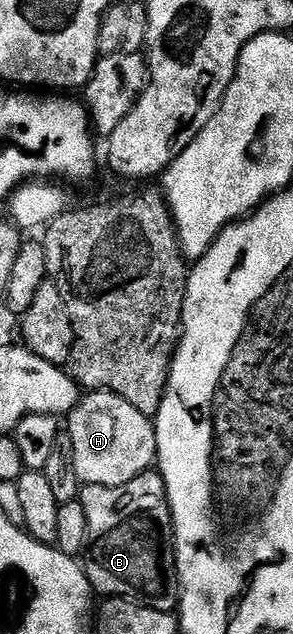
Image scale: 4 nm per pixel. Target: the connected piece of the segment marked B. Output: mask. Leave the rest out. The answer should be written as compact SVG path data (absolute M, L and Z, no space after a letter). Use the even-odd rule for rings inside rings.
M151 468L128 484L83 485L80 501L88 516L84 569L95 595L141 600L156 610L173 611L176 594L162 575L162 565L174 566L174 519L161 473Z

